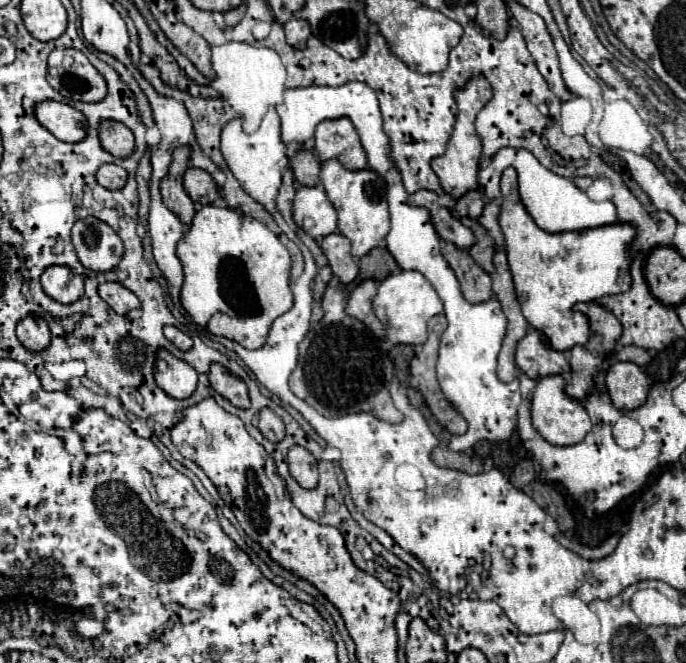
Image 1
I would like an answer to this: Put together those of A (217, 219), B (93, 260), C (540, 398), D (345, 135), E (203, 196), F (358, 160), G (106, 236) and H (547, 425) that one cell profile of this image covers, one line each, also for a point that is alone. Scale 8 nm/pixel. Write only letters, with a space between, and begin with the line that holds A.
A
B G
C H
D F
E

